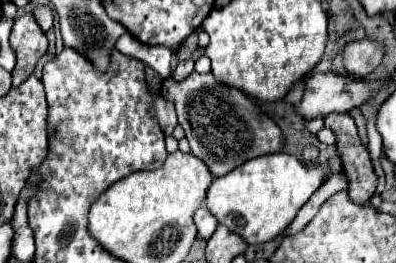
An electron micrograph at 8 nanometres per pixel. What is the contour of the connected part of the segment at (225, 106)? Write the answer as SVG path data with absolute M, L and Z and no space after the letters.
M191 72L181 82L169 78L169 84L163 84L163 98L175 104L179 126L185 130L191 152L209 166L213 176L223 176L251 158L281 150L279 126L269 116L263 116L249 96L217 82L211 72Z

